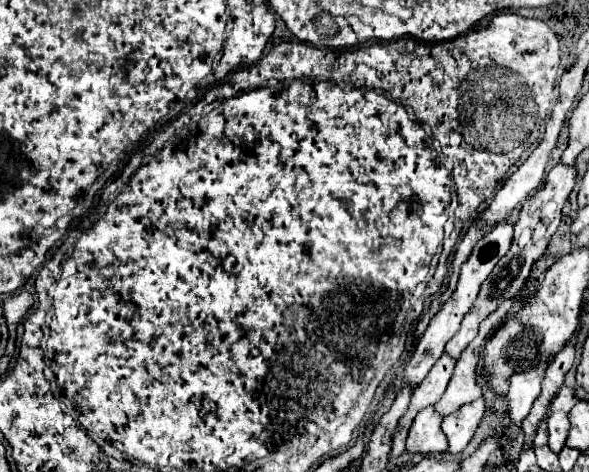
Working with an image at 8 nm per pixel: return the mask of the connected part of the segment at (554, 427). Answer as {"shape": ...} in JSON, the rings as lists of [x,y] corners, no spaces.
{"shape":[[[553,412],[547,422],[549,422],[549,448],[553,452],[559,452],[567,440],[567,430],[569,430],[567,414],[565,412]]]}

